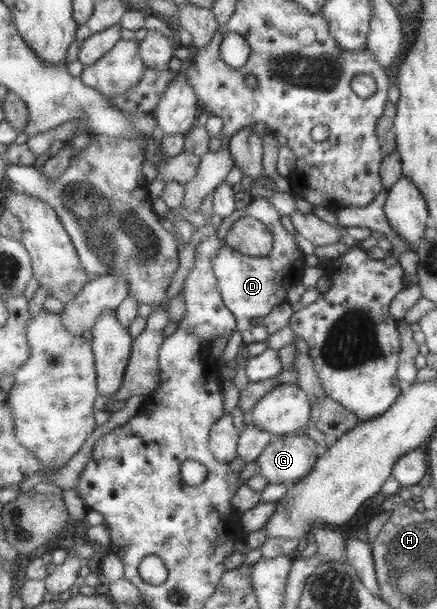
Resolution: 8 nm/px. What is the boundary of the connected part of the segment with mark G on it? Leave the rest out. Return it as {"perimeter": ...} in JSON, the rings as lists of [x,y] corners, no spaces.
{"perimeter":[[[293,434],[285,438],[275,436],[255,459],[256,474],[265,477],[267,483],[283,483],[287,488],[290,488],[311,470],[321,450],[306,434],[302,436]]]}

